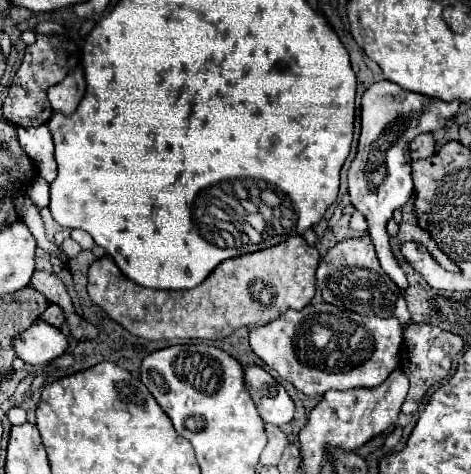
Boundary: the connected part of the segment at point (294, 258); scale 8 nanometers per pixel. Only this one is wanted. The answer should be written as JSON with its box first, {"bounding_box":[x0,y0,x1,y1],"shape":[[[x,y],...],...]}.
{"bounding_box":[87,236,317,340],"shape":[[[291,236],[273,248],[221,262],[197,288],[165,292],[135,284],[123,276],[111,256],[103,256],[89,266],[87,292],[111,320],[145,340],[223,340],[241,326],[263,326],[289,308],[303,310],[315,296],[317,264],[317,248],[307,246],[301,236]]]}

